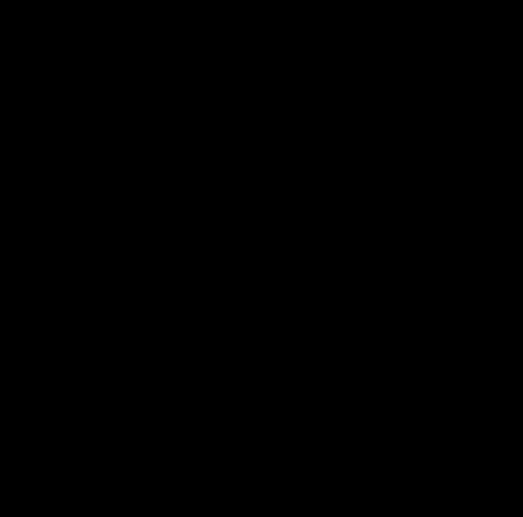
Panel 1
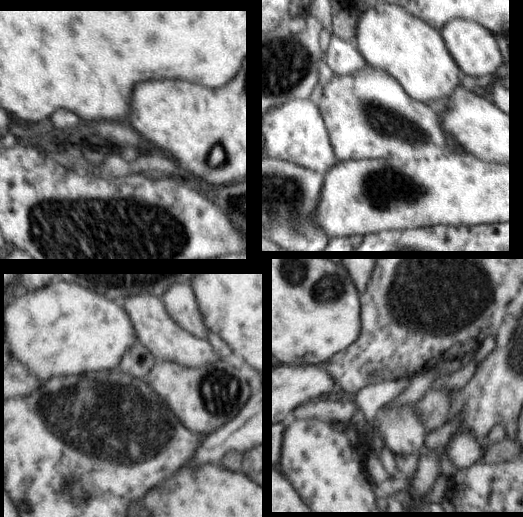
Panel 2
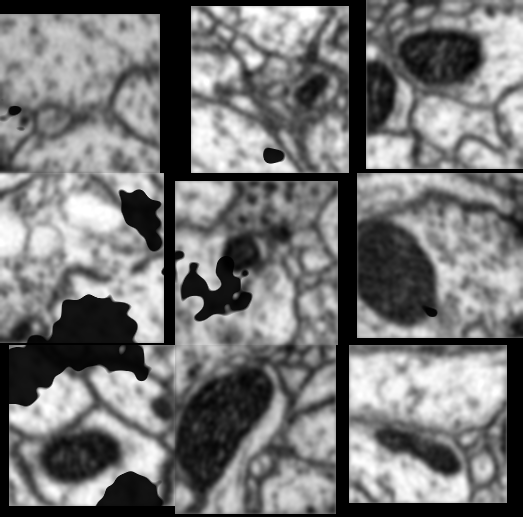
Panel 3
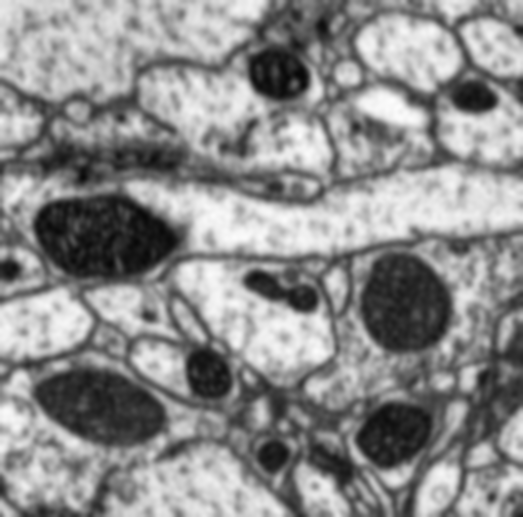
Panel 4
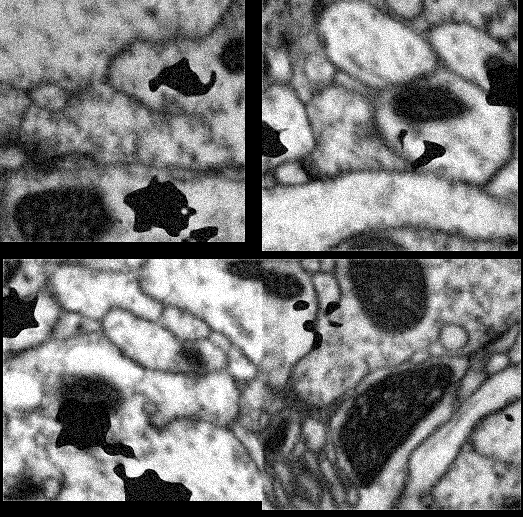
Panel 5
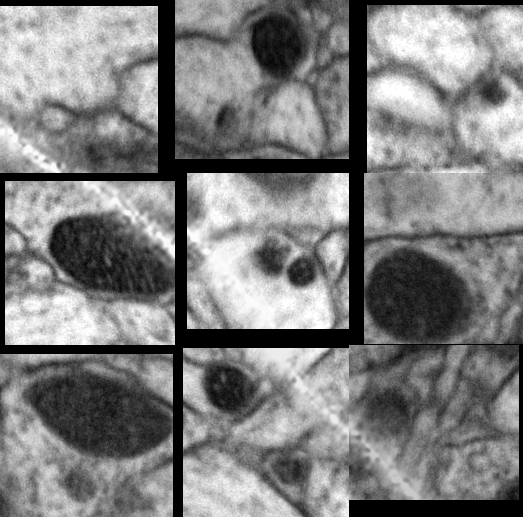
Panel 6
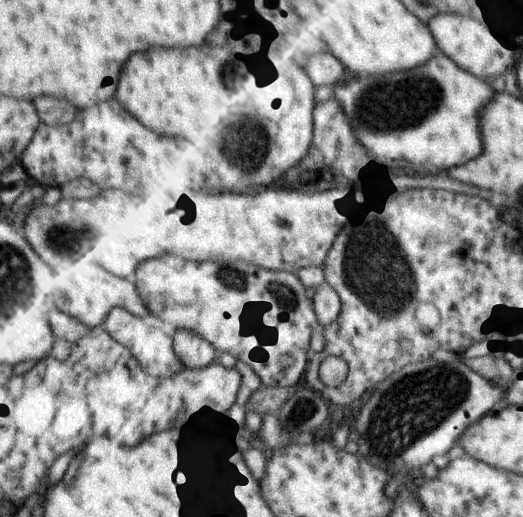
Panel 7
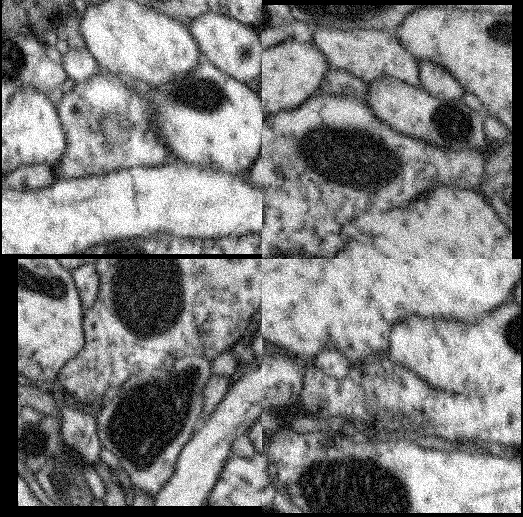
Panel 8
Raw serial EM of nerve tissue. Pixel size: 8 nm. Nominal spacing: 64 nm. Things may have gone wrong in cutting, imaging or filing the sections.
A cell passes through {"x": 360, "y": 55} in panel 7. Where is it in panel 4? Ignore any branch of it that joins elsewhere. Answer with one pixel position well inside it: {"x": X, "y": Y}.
{"x": 420, "y": 53}

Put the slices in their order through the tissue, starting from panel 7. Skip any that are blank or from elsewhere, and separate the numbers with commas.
7, 3, 5, 8, 4, 6, 2

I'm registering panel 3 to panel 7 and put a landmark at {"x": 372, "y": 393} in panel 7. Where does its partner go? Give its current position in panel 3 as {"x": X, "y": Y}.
{"x": 183, "y": 405}

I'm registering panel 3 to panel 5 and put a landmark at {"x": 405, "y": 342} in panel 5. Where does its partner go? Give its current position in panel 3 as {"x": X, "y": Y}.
{"x": 218, "y": 349}

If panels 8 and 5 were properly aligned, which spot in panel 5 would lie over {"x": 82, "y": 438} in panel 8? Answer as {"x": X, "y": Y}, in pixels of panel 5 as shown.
{"x": 314, "y": 444}

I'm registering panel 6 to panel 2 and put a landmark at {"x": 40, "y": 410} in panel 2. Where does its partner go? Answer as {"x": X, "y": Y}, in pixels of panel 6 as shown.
{"x": 37, "y": 400}

